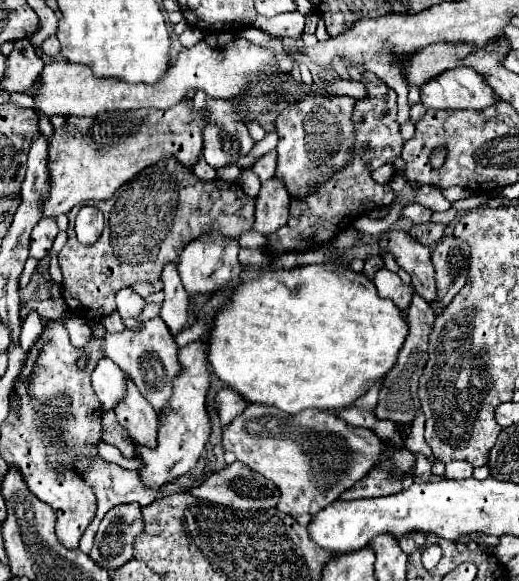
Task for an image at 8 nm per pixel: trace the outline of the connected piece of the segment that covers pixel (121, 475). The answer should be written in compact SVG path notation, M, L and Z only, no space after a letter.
M99 454L95 458L83 458L83 456L79 456L75 460L75 472L91 486L91 490L95 490L97 504L99 504L93 522L89 524L79 542L79 550L82 552L89 552L91 550L99 524L105 514L107 514L107 510L111 510L117 504L127 504L127 502L139 502L141 506L147 506L147 504L155 502L157 498L161 498L165 494L163 488L159 488L159 490L147 490L147 486L143 486L143 482L139 482L139 474L135 474L135 470L125 470L125 468L121 468L117 464L111 464L111 462L103 460Z

